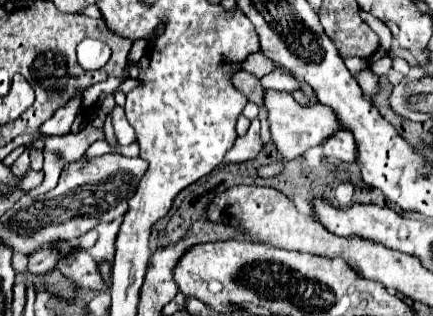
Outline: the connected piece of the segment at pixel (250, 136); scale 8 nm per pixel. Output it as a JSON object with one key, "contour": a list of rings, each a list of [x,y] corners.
{"contour":[[[254,119],[248,133],[244,137],[236,139],[236,145],[230,149],[230,153],[226,155],[232,163],[242,163],[242,161],[250,161],[254,159],[260,151],[262,151],[264,143],[260,139],[260,121]]]}

